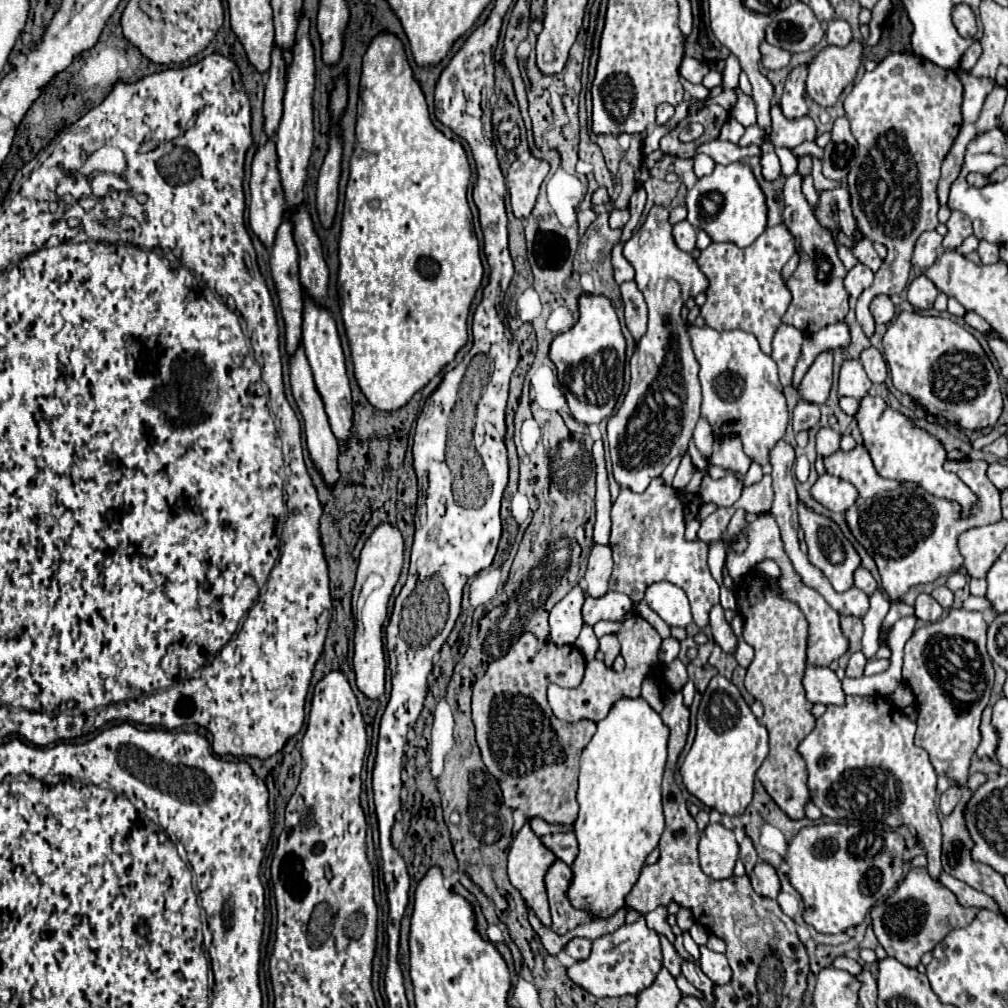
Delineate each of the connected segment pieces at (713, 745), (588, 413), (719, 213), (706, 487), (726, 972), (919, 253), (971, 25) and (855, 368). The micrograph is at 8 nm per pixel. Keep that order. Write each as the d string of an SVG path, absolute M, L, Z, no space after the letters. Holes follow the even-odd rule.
M721 674L713 676L699 706L695 742L681 764L685 788L705 806L721 814L739 816L751 804L755 772L759 770L767 752L767 728L761 726L753 716L733 682ZM759 744L763 744L763 754L759 752Z
M581 294L577 300L579 320L563 334L555 336L549 346L549 360L557 368L561 390L567 398L571 416L581 424L599 424L613 414L623 390L625 338L619 318L609 298L603 294Z
M733 162L729 166L715 164L713 174L699 178L687 192L685 206L687 220L695 230L705 230L715 242L733 242L741 248L753 244L767 224L765 196L753 172L743 162Z
M728 472L719 480L713 480L709 474L703 474L699 484L699 498L703 504L713 502L715 506L731 506L739 500L743 487L743 483L733 472Z
M699 946L699 948L701 948L699 966L705 972L705 976L715 984L727 984L731 980L731 968L727 964L725 954L717 954L707 946Z
M933 230L933 232L923 232L919 236L919 240L915 242L915 250L913 250L913 266L917 270L927 268L927 264L933 264L941 252L941 236Z
M957 6L955 12L953 12L953 22L955 22L955 28L959 30L959 34L963 38L973 38L975 36L977 26L975 26L975 16L973 16L971 8Z
M845 360L839 372L839 396L851 396L861 400L867 396L871 380L867 378L859 360Z

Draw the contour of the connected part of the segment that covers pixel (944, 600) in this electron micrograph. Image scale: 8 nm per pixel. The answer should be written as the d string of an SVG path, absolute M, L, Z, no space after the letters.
M937 586L931 594L945 610L949 610L953 606L953 592L947 588L947 586Z

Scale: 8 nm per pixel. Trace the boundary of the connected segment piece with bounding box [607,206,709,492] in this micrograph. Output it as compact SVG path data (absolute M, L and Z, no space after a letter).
M653 206L645 224L623 246L623 256L635 268L635 282L649 306L649 328L631 356L629 390L607 422L613 476L621 488L631 488L631 492L645 492L647 484L677 454L687 456L687 444L701 414L699 364L689 344L681 308L685 300L705 292L709 280L691 254L677 248L667 214L667 208Z

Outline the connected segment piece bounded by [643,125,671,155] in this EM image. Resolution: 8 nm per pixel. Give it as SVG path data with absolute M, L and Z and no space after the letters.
M663 125L648 128L647 135L644 139L643 152L647 155L659 149L661 138L671 132L671 130Z

